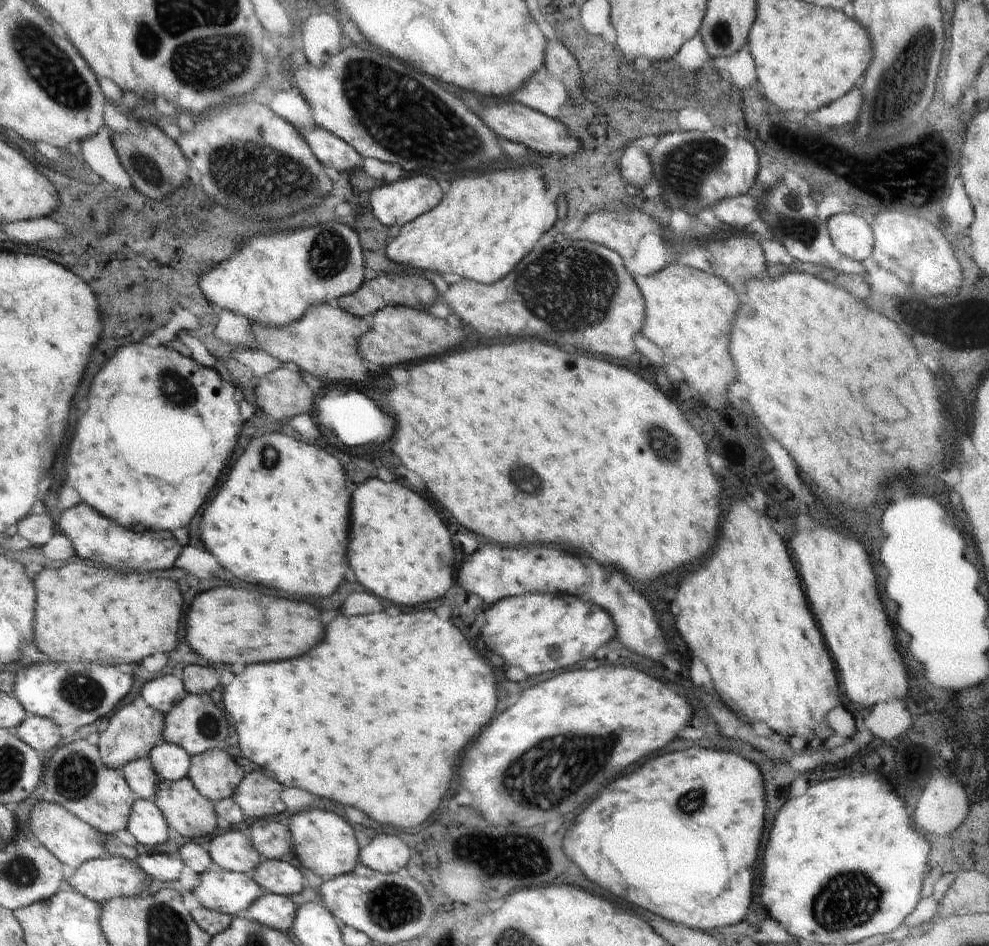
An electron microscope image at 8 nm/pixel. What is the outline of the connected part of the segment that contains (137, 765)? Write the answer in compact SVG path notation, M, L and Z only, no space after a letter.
M138 758L137 761L130 761L121 772L128 780L134 794L138 794L142 800L154 801L161 778L156 774L150 758Z

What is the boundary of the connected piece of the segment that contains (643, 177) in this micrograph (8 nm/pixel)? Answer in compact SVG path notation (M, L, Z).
M626 148L619 158L618 169L626 180L636 182L640 188L649 184L653 177L652 160L648 153L640 148Z

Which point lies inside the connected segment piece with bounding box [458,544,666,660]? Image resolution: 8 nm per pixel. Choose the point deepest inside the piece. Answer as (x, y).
(493, 572)

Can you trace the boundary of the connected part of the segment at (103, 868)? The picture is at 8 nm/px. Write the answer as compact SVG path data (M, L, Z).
M110 855L108 858L96 858L83 862L78 866L76 872L67 874L64 881L75 891L86 895L86 898L94 899L94 902L106 902L116 897L132 897L147 893L148 884L151 876L146 874L142 867L136 866L130 859L122 858L116 855Z

